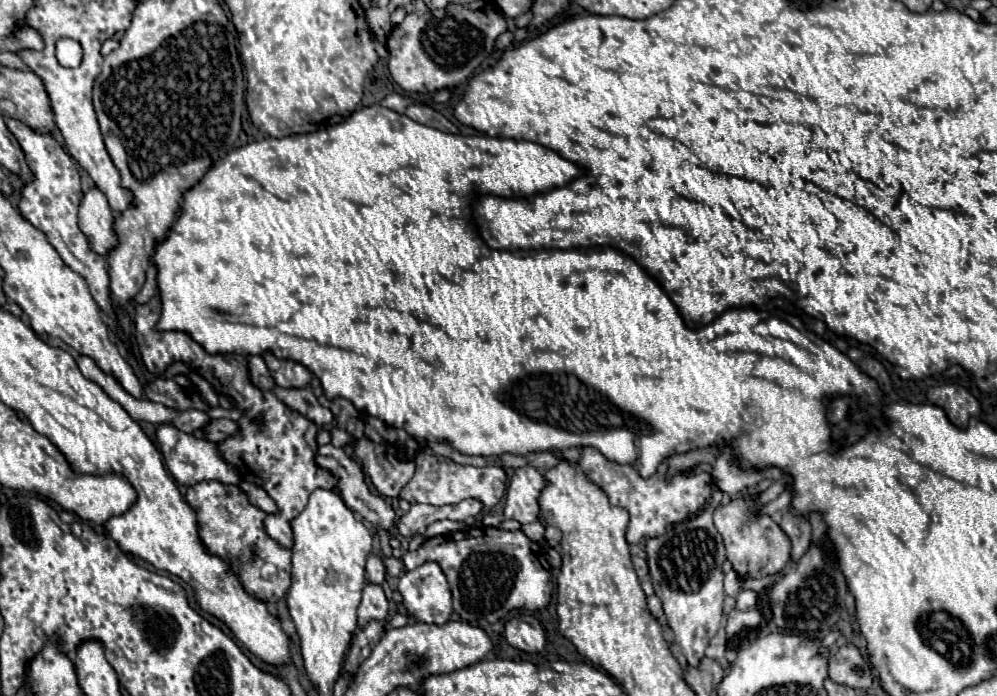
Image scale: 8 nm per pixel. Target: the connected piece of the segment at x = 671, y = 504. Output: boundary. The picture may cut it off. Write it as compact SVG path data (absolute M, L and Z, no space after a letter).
M583 448L579 470L607 494L611 504L621 506L629 512L629 518L631 518L629 528L627 528L629 544L645 544L649 538L663 536L669 524L683 522L689 514L699 512L699 508L703 508L703 504L713 492L713 478L705 472L699 476L687 476L687 478L683 478L683 474L677 474L671 482L667 482L665 480L667 462L663 462L657 474L645 480L637 474L635 468L609 462L595 448Z

